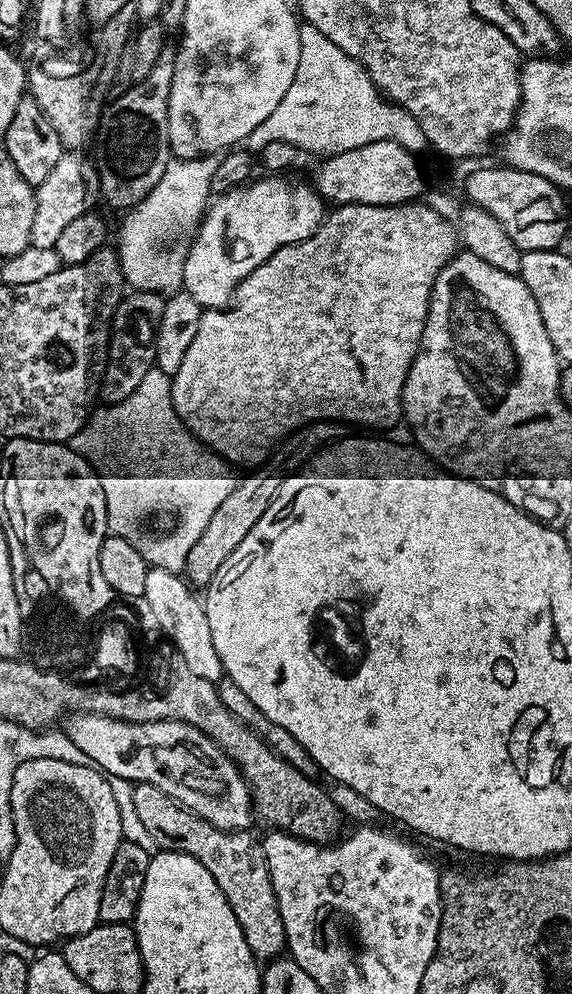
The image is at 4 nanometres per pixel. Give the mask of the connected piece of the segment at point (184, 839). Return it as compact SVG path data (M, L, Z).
M136 784L132 794L135 813L160 850L190 854L210 870L214 882L218 882L222 894L226 894L226 902L230 902L234 918L238 918L238 926L242 926L246 946L250 946L257 961L277 959L285 951L288 939L278 910L278 898L274 898L274 886L270 882L261 841L255 840L251 831L227 832L206 822L153 784Z

